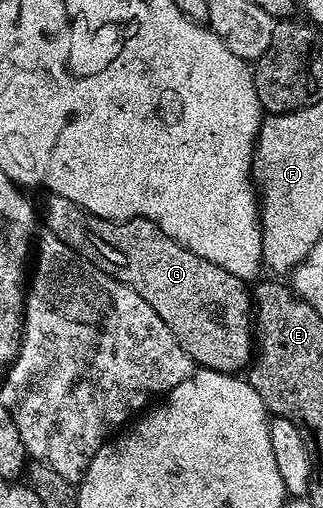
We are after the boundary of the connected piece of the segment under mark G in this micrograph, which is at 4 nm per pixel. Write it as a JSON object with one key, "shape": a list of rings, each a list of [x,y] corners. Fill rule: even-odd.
{"shape":[[[56,193],[46,199],[47,206],[41,209],[41,220],[49,232],[77,251],[77,255],[93,262],[101,272],[137,291],[137,295],[141,295],[141,299],[161,315],[165,327],[173,331],[173,339],[177,339],[185,355],[189,355],[196,366],[233,374],[250,366],[253,360],[253,293],[248,282],[225,271],[219,263],[209,263],[209,259],[193,255],[193,251],[181,247],[181,243],[165,235],[165,231],[149,219],[135,217],[131,221],[110,221],[85,211],[77,203]]]}

